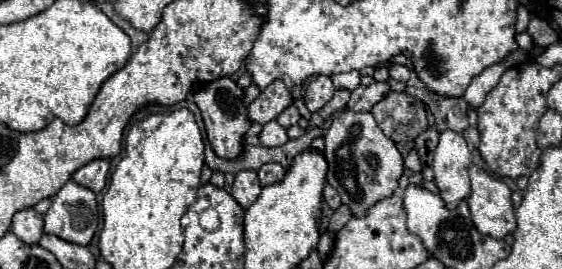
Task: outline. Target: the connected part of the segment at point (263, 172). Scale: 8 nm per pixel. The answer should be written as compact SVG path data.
M270 162L270 164L264 164L260 170L258 170L258 180L260 180L260 186L270 186L270 184L278 184L282 182L282 178L286 176L286 170L276 164L276 162Z

